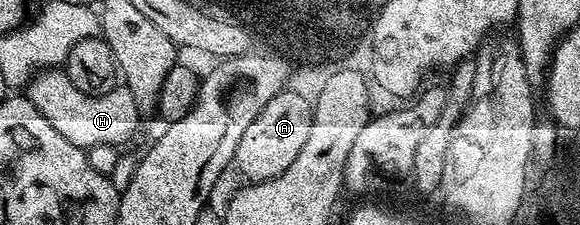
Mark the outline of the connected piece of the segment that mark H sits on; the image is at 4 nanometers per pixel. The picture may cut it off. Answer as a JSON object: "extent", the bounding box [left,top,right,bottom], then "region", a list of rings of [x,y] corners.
{"extent":[27,69,139,148],"region":[[[46,69],[37,72],[27,84],[27,98],[71,141],[76,147],[90,148],[97,145],[109,145],[120,148],[121,143],[129,143],[137,131],[137,115],[139,109],[135,105],[135,97],[131,97],[124,85],[118,85],[112,91],[102,95],[88,95],[75,85],[61,69]]]}

